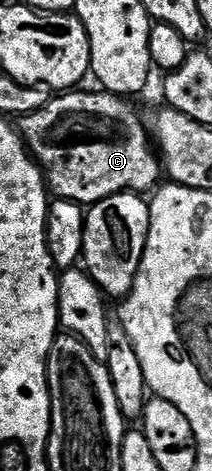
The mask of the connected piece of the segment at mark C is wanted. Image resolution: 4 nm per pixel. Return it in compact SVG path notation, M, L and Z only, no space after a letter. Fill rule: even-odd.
M66 91L51 96L45 107L20 121L20 132L32 150L33 160L42 166L49 192L55 198L76 201L83 207L95 205L117 193L149 194L163 180L164 166L152 144L147 122L146 125L142 122L141 115L126 102L129 100L125 96L105 91L82 92Z

